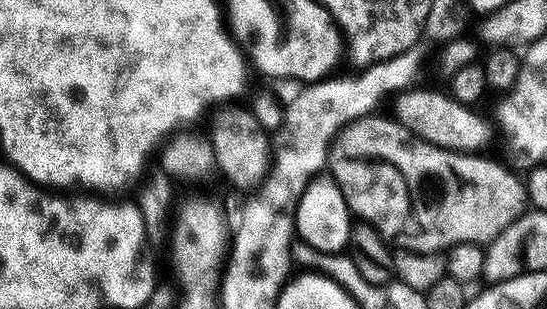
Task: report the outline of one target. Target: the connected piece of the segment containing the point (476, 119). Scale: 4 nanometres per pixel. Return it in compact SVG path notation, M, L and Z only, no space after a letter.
M403 89L393 98L393 120L399 121L404 128L412 131L420 139L432 143L441 149L450 149L454 153L477 154L490 141L492 125L485 121L477 112L477 108L462 105L449 92L437 93L434 89Z

